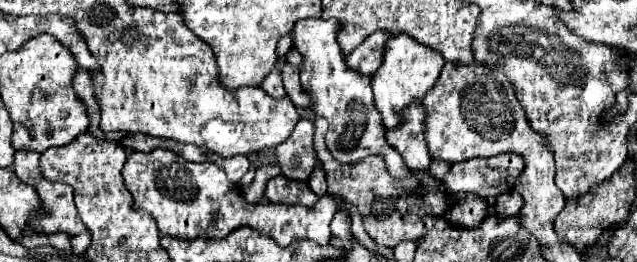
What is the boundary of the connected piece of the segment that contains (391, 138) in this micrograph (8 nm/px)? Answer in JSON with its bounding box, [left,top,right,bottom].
[385,103,431,173]

